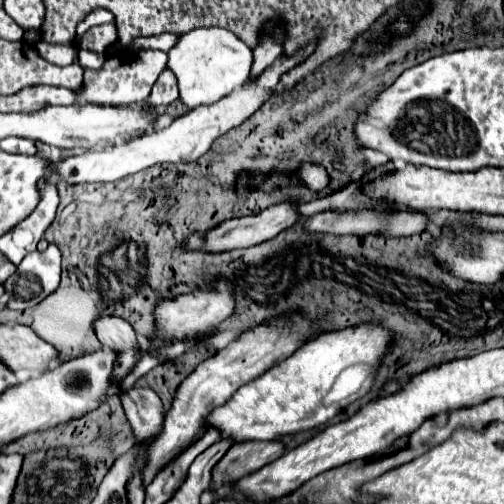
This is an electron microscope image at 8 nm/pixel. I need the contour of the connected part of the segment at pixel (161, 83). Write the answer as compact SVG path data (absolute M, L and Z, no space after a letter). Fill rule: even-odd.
M164 69L164 73L160 75L160 79L154 83L152 93L146 101L146 109L154 111L160 107L166 107L170 103L174 103L178 99L178 87L176 87L176 77L172 71Z

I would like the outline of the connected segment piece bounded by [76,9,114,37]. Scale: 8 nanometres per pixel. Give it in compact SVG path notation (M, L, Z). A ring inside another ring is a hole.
M94 9L90 15L86 15L86 19L78 25L78 37L82 37L90 27L94 27L94 25L102 25L102 23L110 23L110 21L114 21L114 15L110 13L110 11L106 11L106 9Z

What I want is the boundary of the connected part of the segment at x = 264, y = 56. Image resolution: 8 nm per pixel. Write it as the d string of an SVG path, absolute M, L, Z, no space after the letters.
M276 27L274 35L264 35L260 45L254 49L254 63L252 63L250 79L256 79L280 55L282 55L282 27Z

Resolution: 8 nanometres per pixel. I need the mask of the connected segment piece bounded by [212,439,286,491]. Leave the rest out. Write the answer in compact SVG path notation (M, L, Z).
M242 441L234 443L228 453L218 461L212 473L212 489L218 491L228 477L246 477L260 467L280 459L286 453L282 441Z

